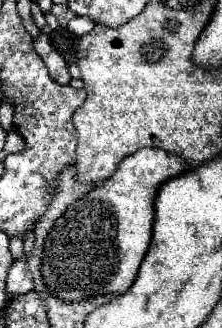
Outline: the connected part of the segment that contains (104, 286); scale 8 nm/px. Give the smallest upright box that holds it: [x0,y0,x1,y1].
[41,148,187,302]

